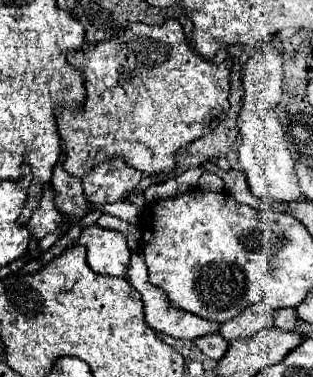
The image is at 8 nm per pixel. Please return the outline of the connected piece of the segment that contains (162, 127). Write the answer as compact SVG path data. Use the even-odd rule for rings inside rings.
M167 19L163 25L147 25L147 23L133 23L129 27L125 27L119 35L115 35L115 39L109 39L109 41L103 41L103 43L97 43L97 45L89 45L87 49L79 49L79 51L73 51L69 53L67 61L71 65L75 65L77 69L83 69L85 73L85 101L81 105L81 109L75 109L75 107L59 107L55 105L55 119L57 119L57 127L59 127L59 135L63 139L63 145L65 145L65 153L67 153L67 159L63 163L65 171L69 171L71 175L77 175L77 177L83 177L83 173L93 167L95 163L101 163L105 161L107 157L125 157L125 161L135 167L135 169L141 169L145 175L149 173L169 173L173 167L175 167L175 151L185 147L187 143L203 137L207 131L211 131L213 127L217 127L227 115L229 111L229 75L231 75L231 59L225 59L223 63L213 63L211 59L205 59L201 55L195 55L191 51L191 47L185 43L185 37L183 37L183 27L179 25L179 21L175 19Z

